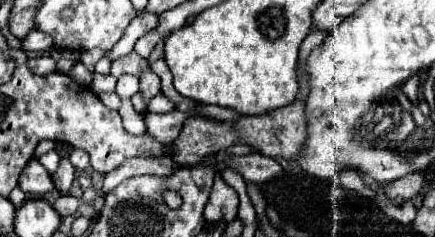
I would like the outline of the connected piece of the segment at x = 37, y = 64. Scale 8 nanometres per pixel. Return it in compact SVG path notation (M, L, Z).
M49 56L43 58L29 58L29 68L33 74L51 74L55 72L55 62L51 62Z

